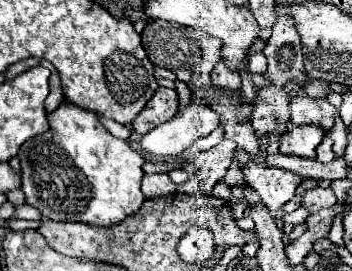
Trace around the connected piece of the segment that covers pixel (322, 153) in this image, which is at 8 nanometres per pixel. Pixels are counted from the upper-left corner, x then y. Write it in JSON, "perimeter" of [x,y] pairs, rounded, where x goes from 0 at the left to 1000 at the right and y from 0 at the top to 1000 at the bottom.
{"perimeter":[[[929,502],[929,509],[918,509],[918,524],[901,539],[901,583],[912,590],[912,598],[940,598],[952,576],[946,576],[946,554],[940,554],[940,539],[946,539],[946,524],[940,524],[940,509]]]}

